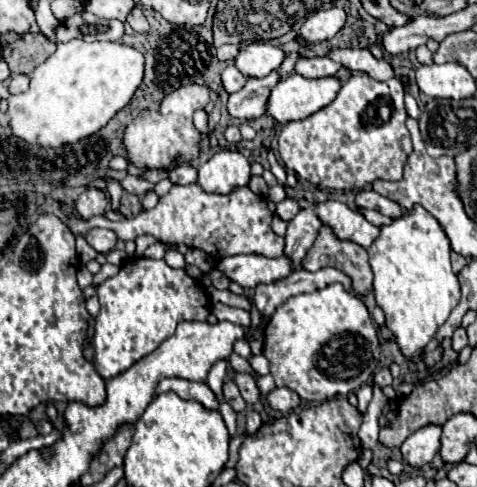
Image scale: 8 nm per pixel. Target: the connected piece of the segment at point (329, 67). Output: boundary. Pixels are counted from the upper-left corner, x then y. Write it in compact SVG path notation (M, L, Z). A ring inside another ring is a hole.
M300 58L296 64L296 72L304 78L324 78L324 76L334 76L342 66L334 62L332 58Z

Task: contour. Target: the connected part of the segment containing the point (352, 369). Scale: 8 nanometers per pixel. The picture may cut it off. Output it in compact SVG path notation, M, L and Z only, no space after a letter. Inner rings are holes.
M330 284L322 290L310 294L292 296L276 314L270 318L264 332L264 356L270 362L270 372L276 380L276 386L286 386L294 390L300 398L310 402L324 402L338 394L350 394L366 384L380 362L380 344L378 330L368 314L364 302L344 290L342 284Z

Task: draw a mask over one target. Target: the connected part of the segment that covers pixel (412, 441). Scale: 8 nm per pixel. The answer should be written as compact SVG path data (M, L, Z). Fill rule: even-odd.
M424 426L416 430L412 436L404 440L400 446L402 458L410 466L424 466L428 464L440 448L440 426Z

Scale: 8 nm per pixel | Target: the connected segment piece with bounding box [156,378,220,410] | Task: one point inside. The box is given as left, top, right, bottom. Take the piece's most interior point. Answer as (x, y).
(198, 391)

